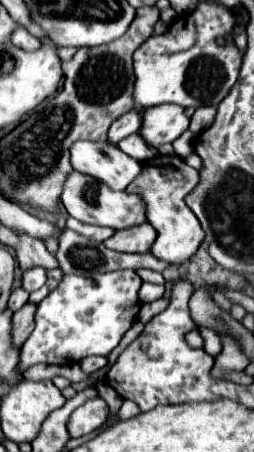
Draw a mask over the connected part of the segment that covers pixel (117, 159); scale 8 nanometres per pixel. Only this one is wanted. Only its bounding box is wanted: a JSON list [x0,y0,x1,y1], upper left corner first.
[71,141,141,191]

